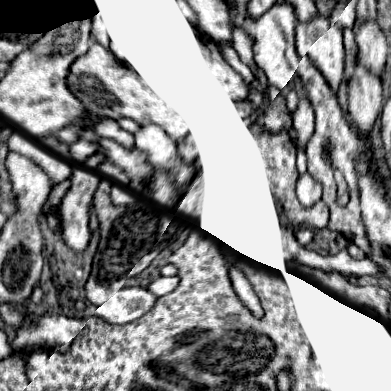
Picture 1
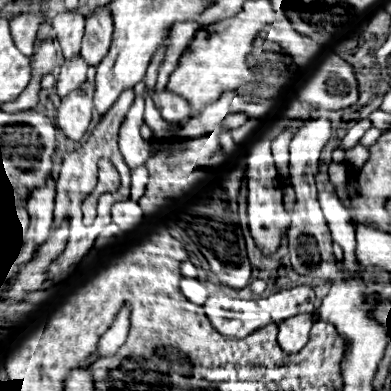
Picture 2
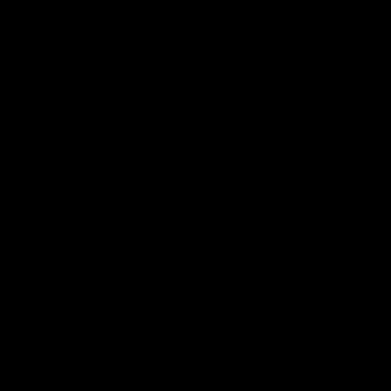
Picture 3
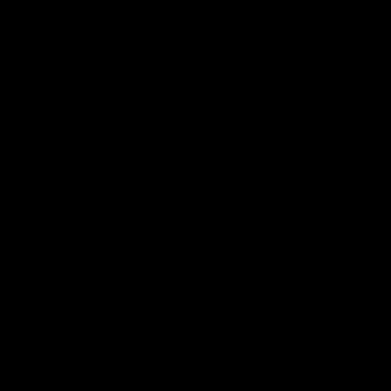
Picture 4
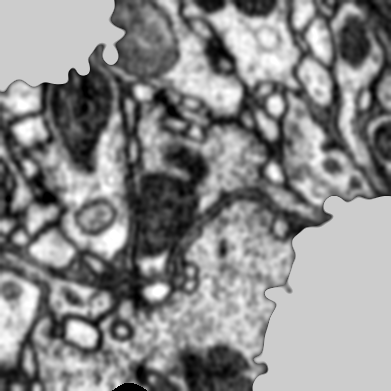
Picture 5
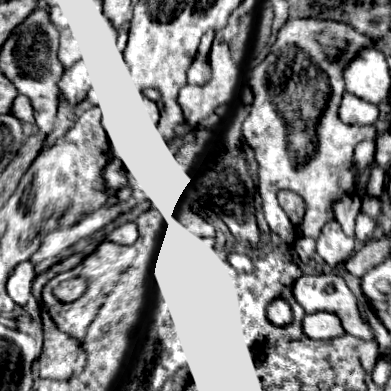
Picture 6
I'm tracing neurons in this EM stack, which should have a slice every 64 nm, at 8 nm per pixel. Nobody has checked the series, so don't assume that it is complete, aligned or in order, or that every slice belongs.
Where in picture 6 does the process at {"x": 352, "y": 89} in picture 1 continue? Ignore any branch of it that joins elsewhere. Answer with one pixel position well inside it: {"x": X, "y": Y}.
{"x": 73, "y": 86}

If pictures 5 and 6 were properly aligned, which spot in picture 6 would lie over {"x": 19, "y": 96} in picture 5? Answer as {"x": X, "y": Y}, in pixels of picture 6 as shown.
{"x": 365, "y": 82}

